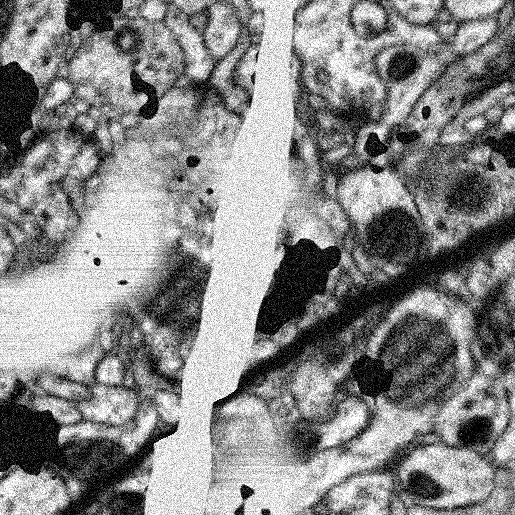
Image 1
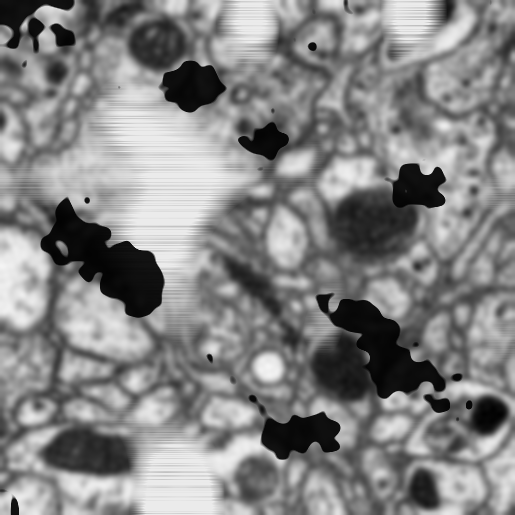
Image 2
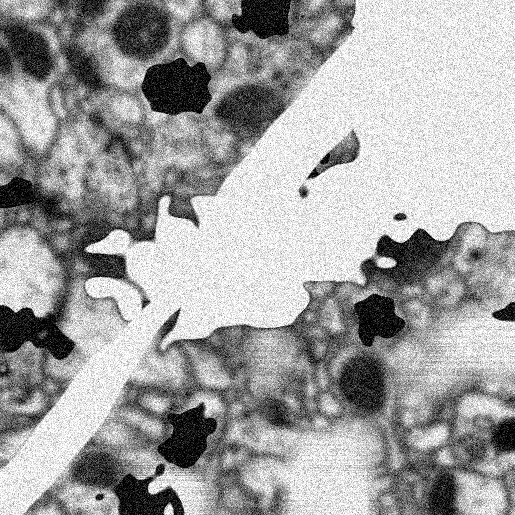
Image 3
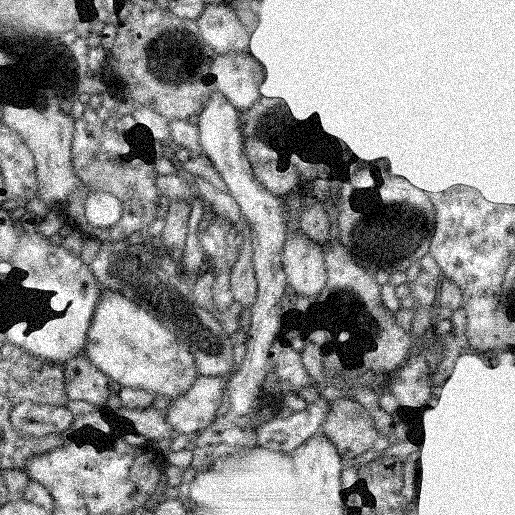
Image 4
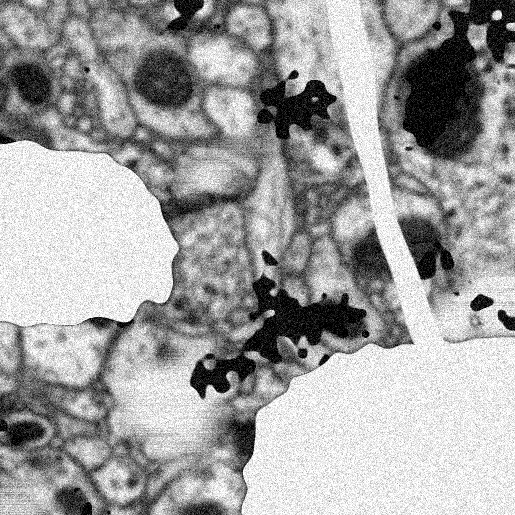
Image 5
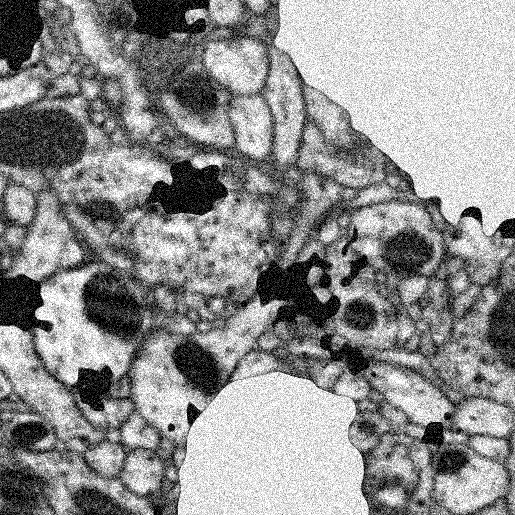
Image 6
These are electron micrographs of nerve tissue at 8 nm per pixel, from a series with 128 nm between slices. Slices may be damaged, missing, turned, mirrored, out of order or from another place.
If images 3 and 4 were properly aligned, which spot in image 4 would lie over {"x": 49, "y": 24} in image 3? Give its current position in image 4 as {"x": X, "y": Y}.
{"x": 74, "y": 42}

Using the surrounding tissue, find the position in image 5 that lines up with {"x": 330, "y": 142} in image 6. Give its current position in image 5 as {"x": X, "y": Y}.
{"x": 319, "y": 145}

